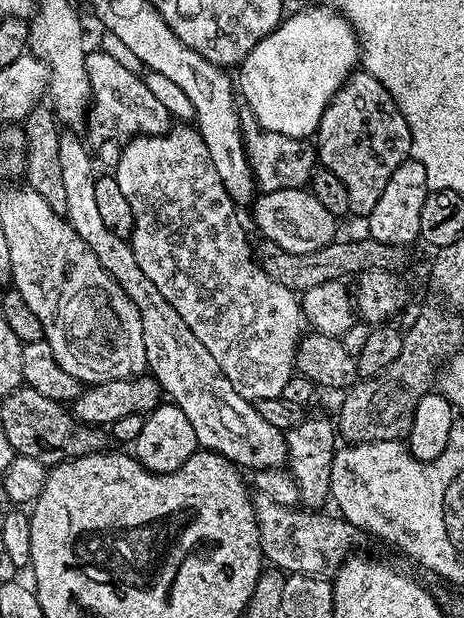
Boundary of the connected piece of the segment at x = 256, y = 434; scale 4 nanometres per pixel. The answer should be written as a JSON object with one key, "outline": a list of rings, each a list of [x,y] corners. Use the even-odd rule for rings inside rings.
{"outline":[[[65,133],[59,141],[59,166],[63,168],[63,185],[67,192],[67,213],[64,217],[75,233],[79,233],[87,249],[99,257],[99,265],[103,265],[103,269],[107,269],[109,276],[123,288],[127,297],[135,301],[137,315],[143,321],[143,349],[147,349],[148,374],[157,380],[171,402],[183,409],[187,421],[191,421],[191,429],[195,429],[198,448],[219,453],[241,469],[284,468],[289,450],[283,432],[263,421],[256,406],[235,393],[235,385],[227,381],[223,369],[219,369],[219,361],[215,361],[215,357],[203,349],[199,337],[187,329],[183,317],[179,317],[167,297],[155,289],[151,277],[139,269],[132,246],[107,229],[95,202],[97,175],[89,160],[90,148],[84,142],[81,144],[76,137],[76,134]]]}

